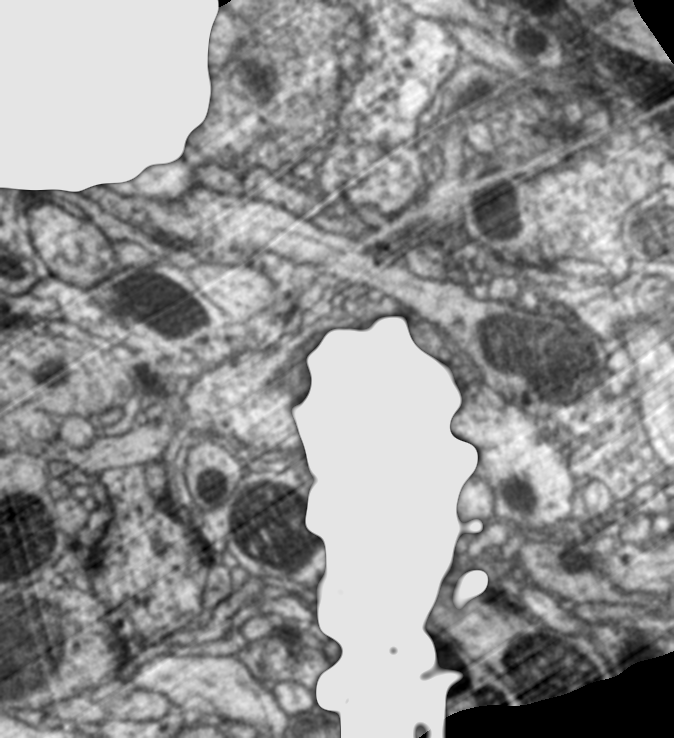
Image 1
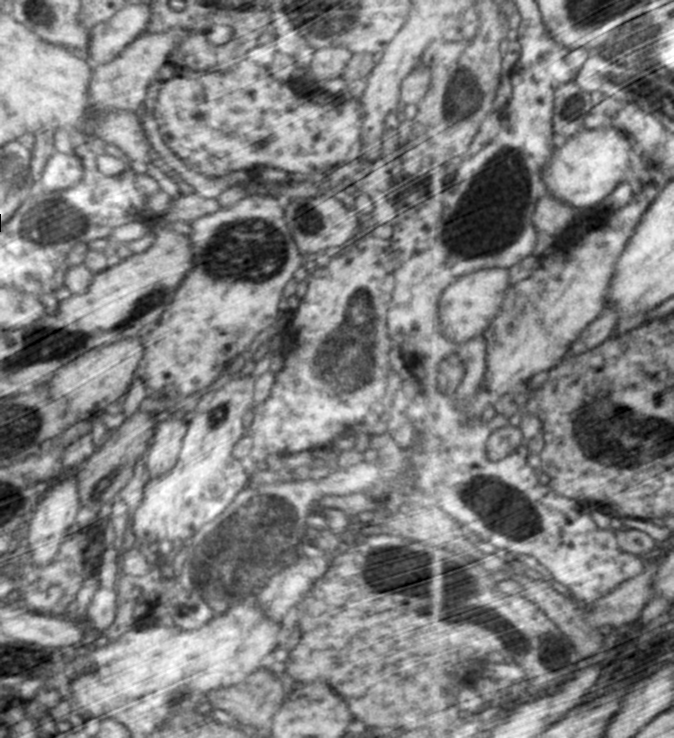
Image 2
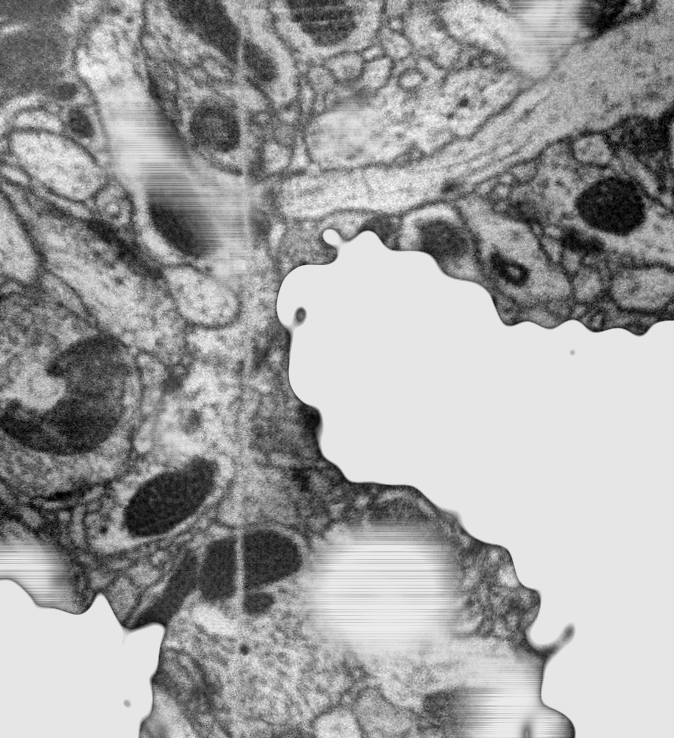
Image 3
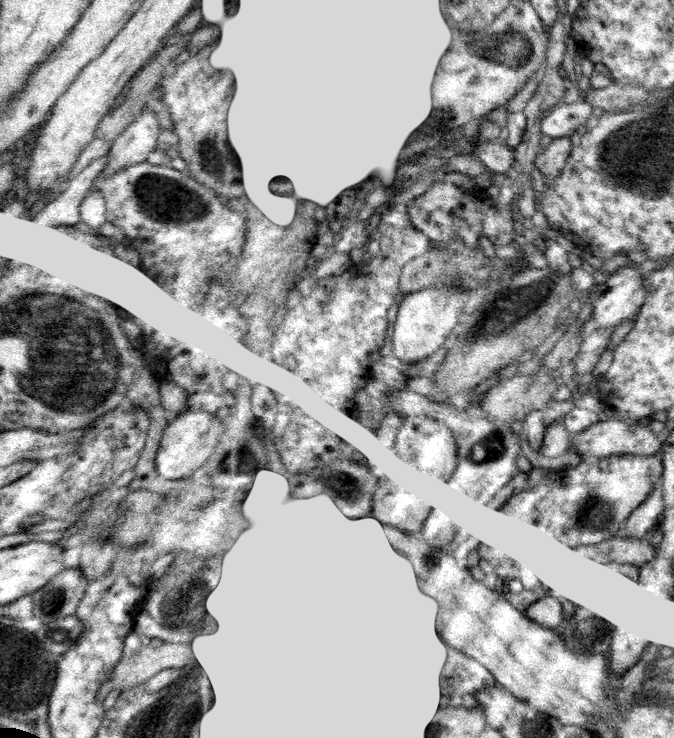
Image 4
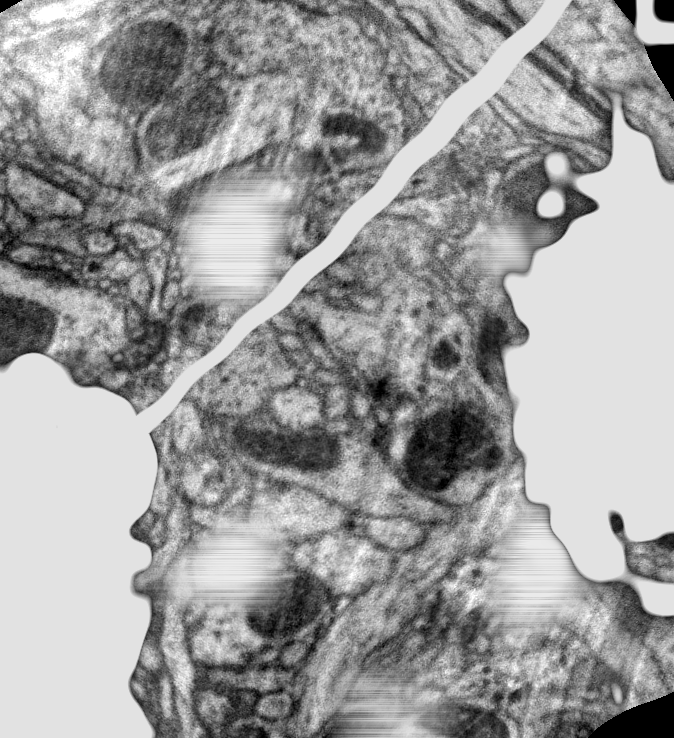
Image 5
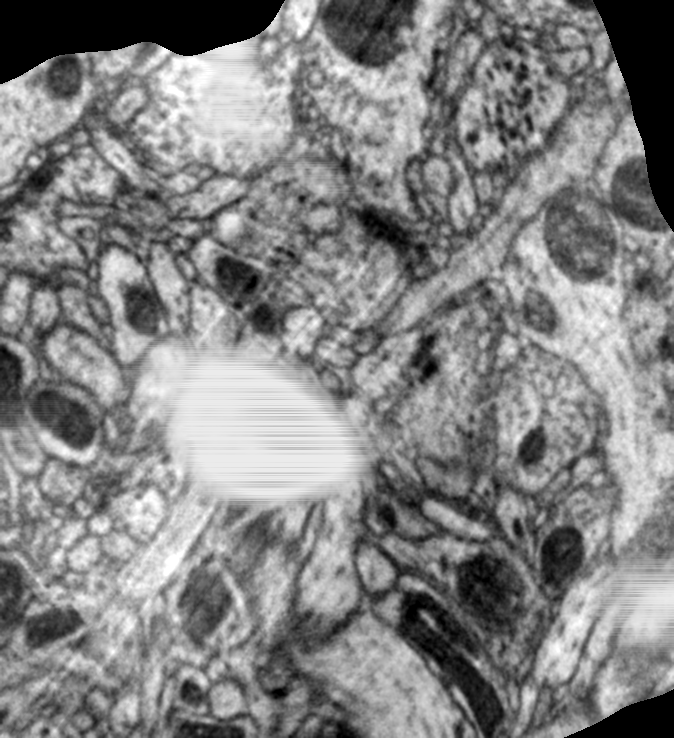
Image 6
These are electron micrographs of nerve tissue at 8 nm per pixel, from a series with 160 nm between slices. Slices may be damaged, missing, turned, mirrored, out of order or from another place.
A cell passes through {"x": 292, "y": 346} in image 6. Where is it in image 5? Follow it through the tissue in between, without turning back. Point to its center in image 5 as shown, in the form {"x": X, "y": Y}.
{"x": 296, "y": 407}

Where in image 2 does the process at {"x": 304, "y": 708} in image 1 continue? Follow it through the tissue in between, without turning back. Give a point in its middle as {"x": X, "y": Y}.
{"x": 60, "y": 171}

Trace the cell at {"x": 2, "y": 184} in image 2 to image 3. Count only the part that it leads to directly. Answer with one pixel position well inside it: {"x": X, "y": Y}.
{"x": 649, "y": 141}

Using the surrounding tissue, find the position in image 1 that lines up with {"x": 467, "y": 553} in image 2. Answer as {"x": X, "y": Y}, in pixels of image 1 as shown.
{"x": 445, "y": 167}

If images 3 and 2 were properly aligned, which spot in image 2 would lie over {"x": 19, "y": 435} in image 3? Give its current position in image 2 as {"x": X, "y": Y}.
{"x": 663, "y": 453}

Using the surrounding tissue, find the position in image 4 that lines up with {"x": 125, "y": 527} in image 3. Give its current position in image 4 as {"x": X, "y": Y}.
{"x": 130, "y": 181}

